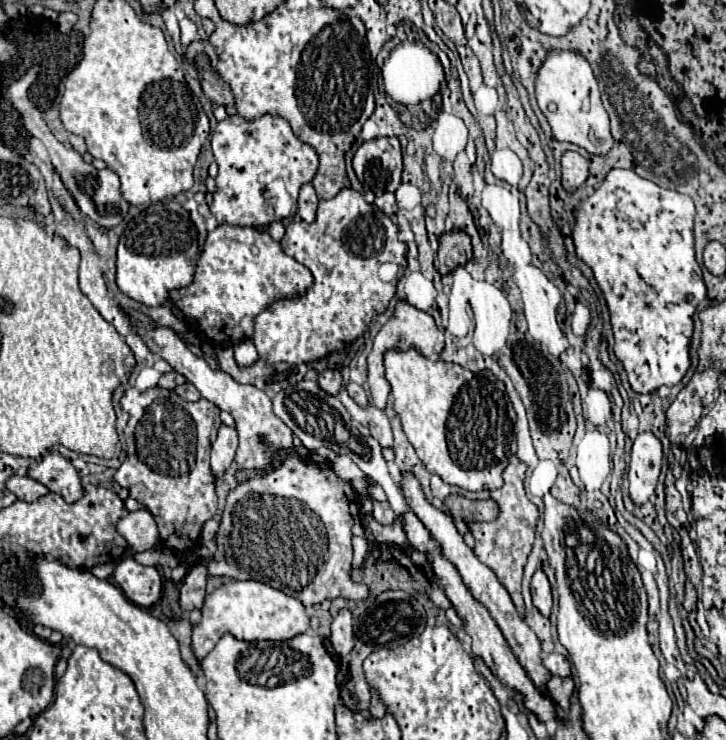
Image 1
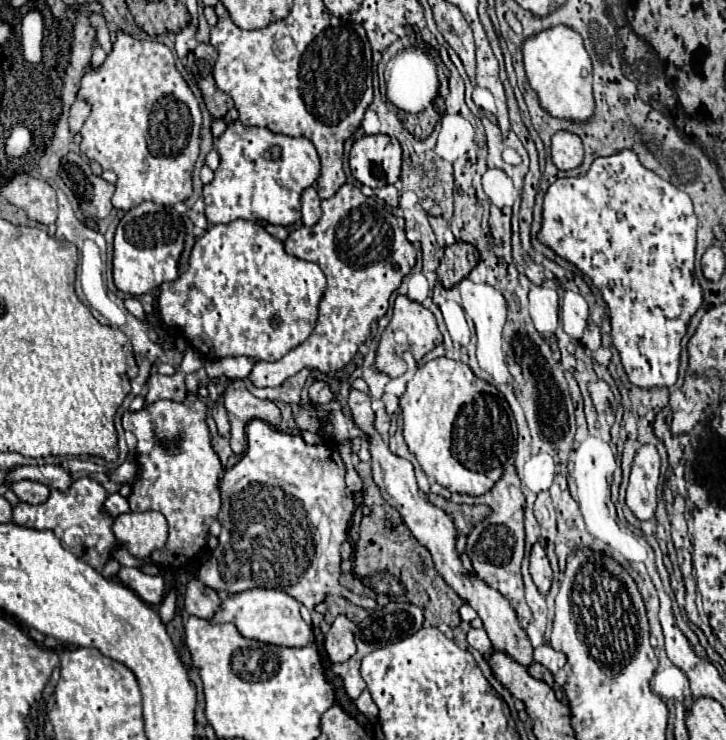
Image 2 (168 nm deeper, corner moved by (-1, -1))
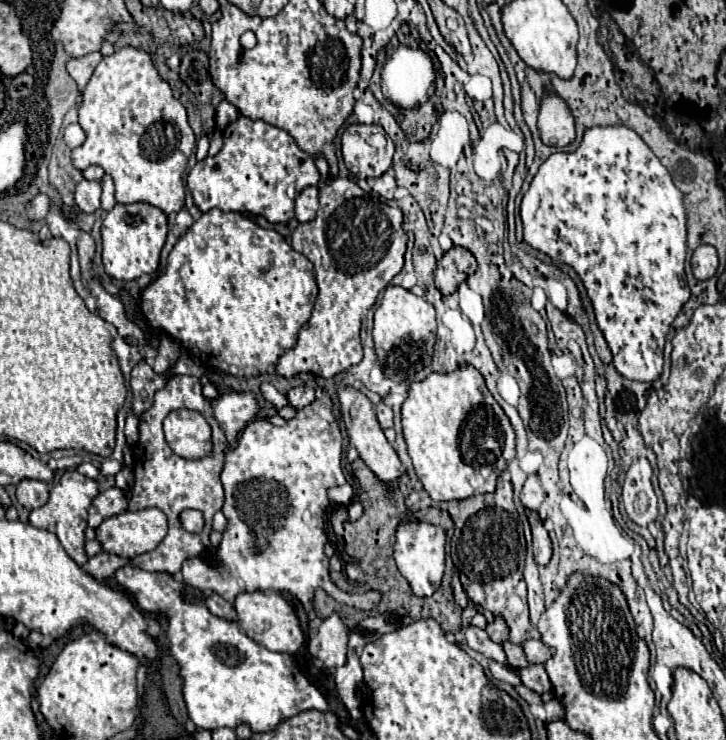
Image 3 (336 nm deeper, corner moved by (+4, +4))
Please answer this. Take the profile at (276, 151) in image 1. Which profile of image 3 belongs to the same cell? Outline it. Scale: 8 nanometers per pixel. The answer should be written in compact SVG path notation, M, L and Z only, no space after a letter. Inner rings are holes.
M240 117L224 129L224 145L214 157L196 163L188 173L188 189L196 207L206 213L214 207L238 213L262 215L270 223L288 223L294 217L294 199L308 185L318 185L320 171L314 159L304 153L294 139L266 123Z

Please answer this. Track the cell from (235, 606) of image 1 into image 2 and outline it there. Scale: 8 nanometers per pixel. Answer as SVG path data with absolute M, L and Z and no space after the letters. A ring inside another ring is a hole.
M255 588L255 590L243 590L239 594L231 594L229 598L221 600L221 606L215 612L215 616L211 618L211 622L215 622L215 624L231 622L237 626L237 630L245 638L251 638L251 640L259 640L259 642L267 642L267 644L275 644L275 646L299 648L299 646L309 644L313 638L313 630L301 618L299 608L301 608L301 604L295 598L291 598L289 594L283 594L279 590Z

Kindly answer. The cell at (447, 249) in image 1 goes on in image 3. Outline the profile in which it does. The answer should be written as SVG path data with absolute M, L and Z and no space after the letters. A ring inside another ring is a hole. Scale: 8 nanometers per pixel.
M452 247L438 261L438 269L434 273L438 291L442 295L452 295L458 289L458 285L466 281L470 271L476 271L474 255L462 247Z

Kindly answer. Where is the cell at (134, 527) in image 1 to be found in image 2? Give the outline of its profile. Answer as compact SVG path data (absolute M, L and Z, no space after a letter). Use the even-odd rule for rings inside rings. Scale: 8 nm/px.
M129 512L119 514L113 524L113 534L121 546L125 546L137 558L149 558L157 548L163 548L167 542L167 520L161 512Z

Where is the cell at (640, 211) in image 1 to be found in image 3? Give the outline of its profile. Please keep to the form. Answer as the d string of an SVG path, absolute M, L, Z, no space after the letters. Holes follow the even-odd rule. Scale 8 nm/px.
M608 125L608 127L590 127L590 129L586 129L586 133L582 135L582 141L580 141L576 151L552 153L540 165L538 173L534 175L534 179L530 183L530 189L522 197L520 217L522 217L522 225L524 225L524 241L534 251L540 251L540 253L552 257L554 261L570 265L578 273L578 277L582 279L582 283L586 287L586 293L588 293L588 297L592 301L592 307L594 307L596 323L598 323L600 331L604 333L604 337L608 341L608 347L612 351L612 363L618 369L618 373L626 379L634 379L634 381L656 381L662 373L662 351L664 351L666 335L670 331L670 325L678 317L682 305L690 299L690 289L688 289L688 283L686 283L686 277L684 277L686 211L684 211L684 203L682 203L682 193L672 183L672 177L670 177L668 169L658 161L658 157L652 153L652 149L642 141L642 137L634 129L630 129L626 125Z

